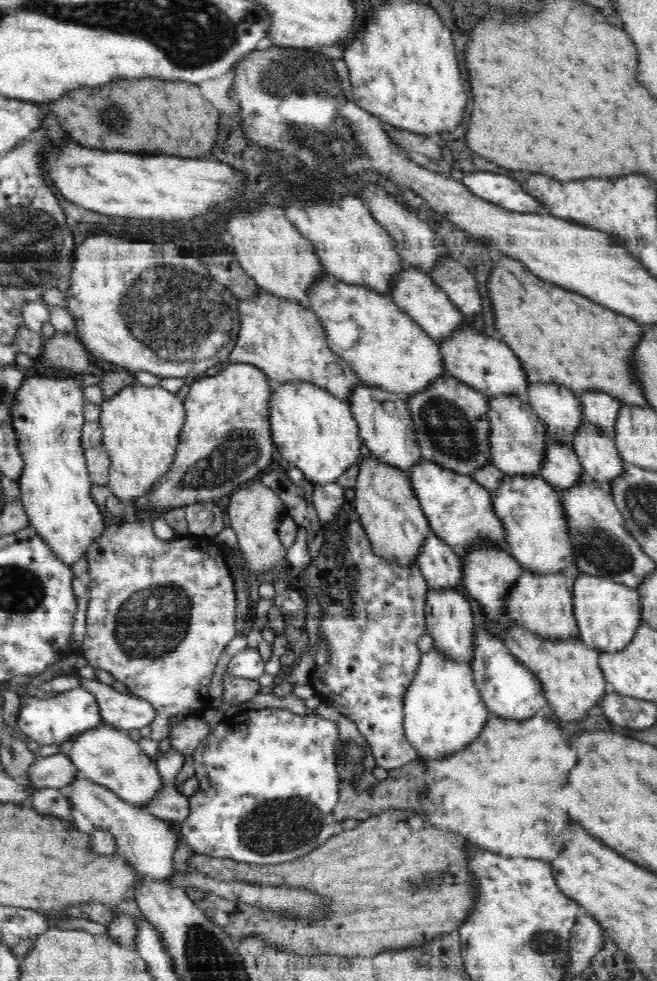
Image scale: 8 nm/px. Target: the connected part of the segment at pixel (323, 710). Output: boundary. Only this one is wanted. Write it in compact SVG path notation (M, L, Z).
M321 702L313 713L338 725L336 771L338 779L354 785L358 791L370 791L379 784L373 772L377 768L368 741L348 717L338 713L330 703Z

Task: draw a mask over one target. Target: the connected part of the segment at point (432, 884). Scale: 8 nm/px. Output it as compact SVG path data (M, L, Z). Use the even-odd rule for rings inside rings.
M392 811L384 812L382 815L374 816L360 822L353 830L338 831L331 836L322 846L299 859L280 864L256 865L235 862L235 860L221 859L210 854L206 855L206 866L204 860L198 858L198 853L190 855L190 871L206 872L204 876L224 880L224 882L248 882L248 884L262 884L262 886L292 886L292 888L304 888L308 892L320 894L320 898L326 902L326 912L322 920L314 922L296 922L288 920L280 914L268 914L256 906L238 904L226 898L218 898L214 894L208 894L208 904L198 904L201 912L206 914L208 920L214 920L216 914L224 912L228 914L228 924L224 926L224 932L232 936L236 942L248 936L258 936L268 944L278 946L284 952L302 954L304 958L320 956L331 958L332 956L376 956L380 952L398 950L414 945L421 945L431 941L444 933L457 930L472 910L475 903L477 888L476 882L471 874L464 876L464 860L460 860L460 852L452 848L452 840L464 840L456 836L454 832L444 832L440 828L434 828L422 814L415 811ZM410 820L420 820L422 828L412 830Z

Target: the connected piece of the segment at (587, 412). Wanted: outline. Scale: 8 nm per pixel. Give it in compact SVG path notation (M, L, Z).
M592 389L581 392L579 395L584 420L598 425L602 434L610 438L614 437L617 412L622 406L621 401L610 393L592 391Z

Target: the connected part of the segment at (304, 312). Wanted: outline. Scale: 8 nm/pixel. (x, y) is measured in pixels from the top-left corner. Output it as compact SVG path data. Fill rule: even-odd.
M261 290L256 292L255 297L239 300L238 312L240 320L236 346L224 363L208 368L205 376L216 375L225 364L252 364L267 376L271 386L284 380L310 381L349 404L348 396L359 378L341 356L331 351L319 318L308 306Z

